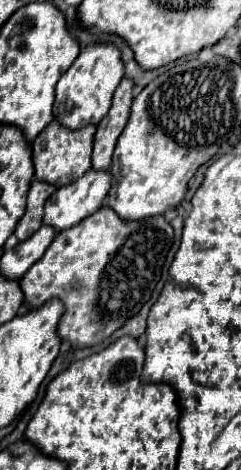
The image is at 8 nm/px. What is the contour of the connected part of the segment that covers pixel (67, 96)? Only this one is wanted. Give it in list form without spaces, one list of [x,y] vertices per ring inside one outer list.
[[[95,43],[85,47],[73,65],[63,73],[55,87],[55,103],[53,103],[53,117],[65,129],[77,131],[87,125],[97,125],[111,107],[113,91],[117,89],[119,81],[123,79],[123,63],[117,47],[107,43]]]

